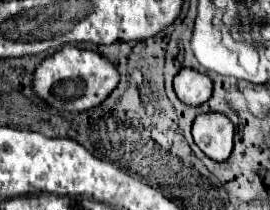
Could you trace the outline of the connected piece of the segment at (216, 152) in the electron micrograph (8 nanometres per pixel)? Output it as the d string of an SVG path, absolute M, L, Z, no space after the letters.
M205 112L199 114L193 122L193 138L195 144L217 162L223 162L229 158L233 150L233 122L229 118L223 118L223 114L217 112Z

